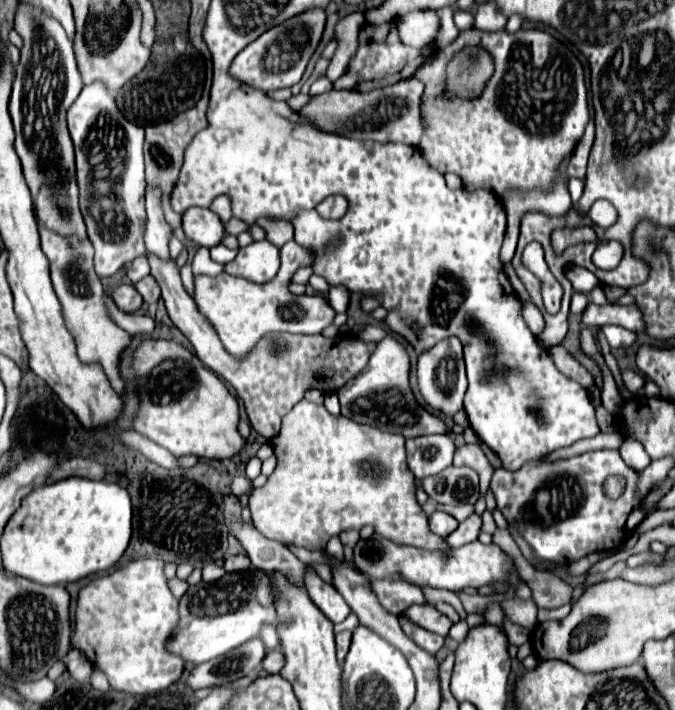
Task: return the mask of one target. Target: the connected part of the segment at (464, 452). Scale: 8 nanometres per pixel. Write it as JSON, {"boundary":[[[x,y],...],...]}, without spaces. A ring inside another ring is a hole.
{"boundary":[[[472,445],[458,447],[453,458],[453,465],[472,467],[480,475],[480,483],[482,483],[480,489],[482,489],[482,495],[484,495],[484,491],[490,485],[490,477],[494,473],[494,469],[488,463],[488,459],[486,459],[484,451],[480,449],[480,445],[476,445],[476,447],[472,447]]]}

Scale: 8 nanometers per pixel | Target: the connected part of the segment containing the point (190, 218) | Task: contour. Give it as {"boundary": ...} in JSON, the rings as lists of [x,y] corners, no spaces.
{"boundary":[[[190,207],[184,211],[182,229],[188,239],[202,247],[214,247],[226,235],[222,221],[210,209],[202,207]]]}

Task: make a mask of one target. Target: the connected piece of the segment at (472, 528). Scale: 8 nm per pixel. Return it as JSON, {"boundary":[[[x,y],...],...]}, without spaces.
{"boundary":[[[474,513],[474,515],[470,515],[466,521],[462,521],[462,523],[458,525],[458,529],[446,537],[446,541],[448,541],[452,547],[468,545],[468,543],[472,543],[472,541],[478,539],[480,527],[482,527],[482,519],[480,519],[480,515]]]}

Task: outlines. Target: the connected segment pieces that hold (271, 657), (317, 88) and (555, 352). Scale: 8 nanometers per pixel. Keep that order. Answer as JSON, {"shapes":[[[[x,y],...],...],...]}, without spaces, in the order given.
{"shapes":[[[[268,651],[266,657],[262,661],[264,670],[271,674],[279,673],[284,666],[284,656],[279,651]]],[[[323,76],[311,85],[309,95],[322,94],[331,91],[331,89],[333,89],[332,82],[327,77]]],[[[556,345],[556,347],[548,349],[548,355],[552,357],[556,369],[558,369],[562,375],[566,375],[568,379],[580,383],[580,385],[586,387],[586,389],[594,383],[594,375],[592,375],[584,365],[580,365],[562,345]]]]}

